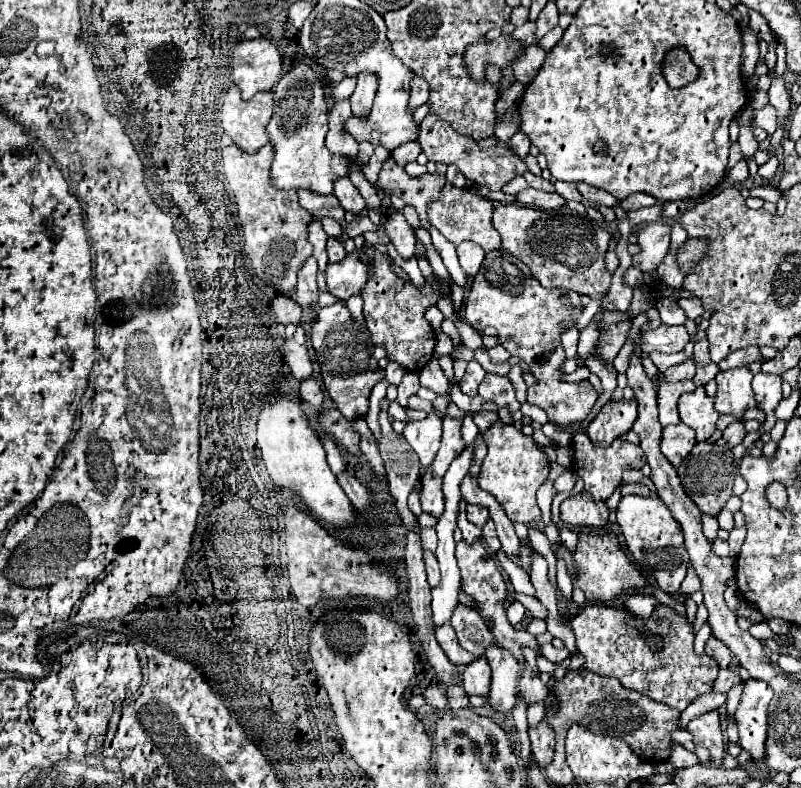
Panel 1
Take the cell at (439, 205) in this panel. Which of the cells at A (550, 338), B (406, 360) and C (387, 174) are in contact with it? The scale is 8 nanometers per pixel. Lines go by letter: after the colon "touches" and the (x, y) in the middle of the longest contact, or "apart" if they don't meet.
A: touches (493, 250)
B: apart
C: touches (429, 201)

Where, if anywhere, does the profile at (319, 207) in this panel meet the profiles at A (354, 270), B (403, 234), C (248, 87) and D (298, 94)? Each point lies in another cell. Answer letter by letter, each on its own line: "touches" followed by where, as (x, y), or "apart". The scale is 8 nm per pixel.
A: apart
B: apart
C: apart
D: touches (314, 192)

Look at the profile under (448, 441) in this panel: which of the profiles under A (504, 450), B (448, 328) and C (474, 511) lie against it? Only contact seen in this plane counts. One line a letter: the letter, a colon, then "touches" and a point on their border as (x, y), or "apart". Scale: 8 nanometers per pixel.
A: apart
B: apart
C: apart

